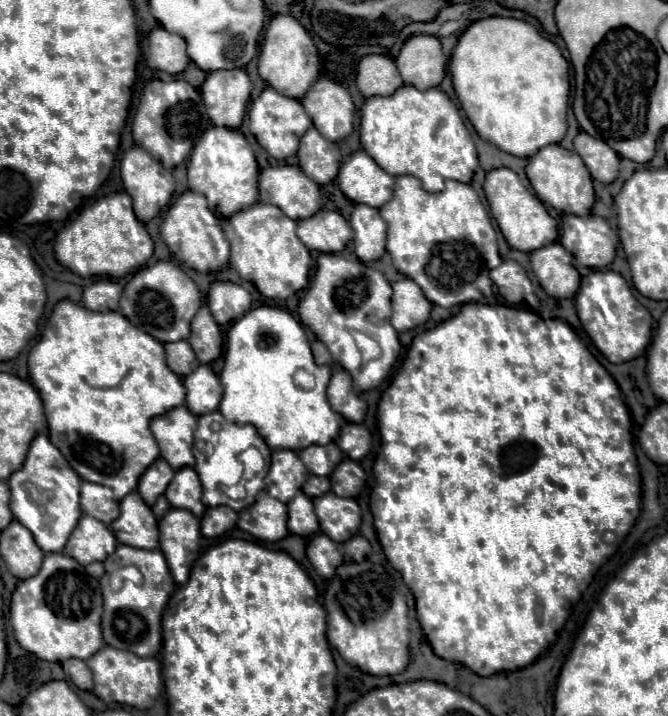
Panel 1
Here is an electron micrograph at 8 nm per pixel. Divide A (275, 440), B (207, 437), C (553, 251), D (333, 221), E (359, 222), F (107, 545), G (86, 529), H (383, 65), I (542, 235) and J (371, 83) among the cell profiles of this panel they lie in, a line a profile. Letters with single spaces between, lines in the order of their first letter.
A
B
C
D
E
F G
H J
I

